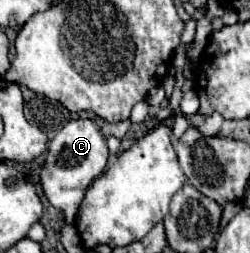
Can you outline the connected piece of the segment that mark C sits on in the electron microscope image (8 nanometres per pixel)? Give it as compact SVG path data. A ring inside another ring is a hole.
M77 119L69 121L49 143L47 159L41 171L41 185L49 199L49 203L67 215L67 223L75 221L75 215L79 211L79 205L85 197L87 187L91 181L103 173L107 165L107 141L103 133L97 129L97 125L89 119Z

